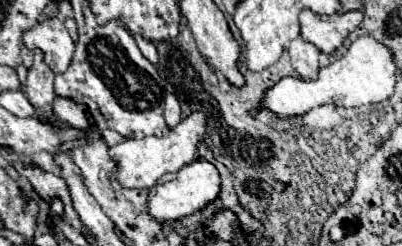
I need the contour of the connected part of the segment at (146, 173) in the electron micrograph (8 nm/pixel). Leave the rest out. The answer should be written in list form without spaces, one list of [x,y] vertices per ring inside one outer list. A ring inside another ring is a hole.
[[[194,112],[190,114],[186,120],[182,120],[178,126],[170,128],[166,132],[166,136],[156,138],[156,136],[148,136],[148,138],[140,138],[140,140],[124,140],[116,146],[110,148],[110,158],[116,162],[114,170],[112,170],[112,178],[120,182],[120,186],[124,188],[152,188],[154,182],[168,174],[168,172],[178,172],[182,166],[190,164],[196,160],[196,146],[202,140],[204,134],[204,114]]]

